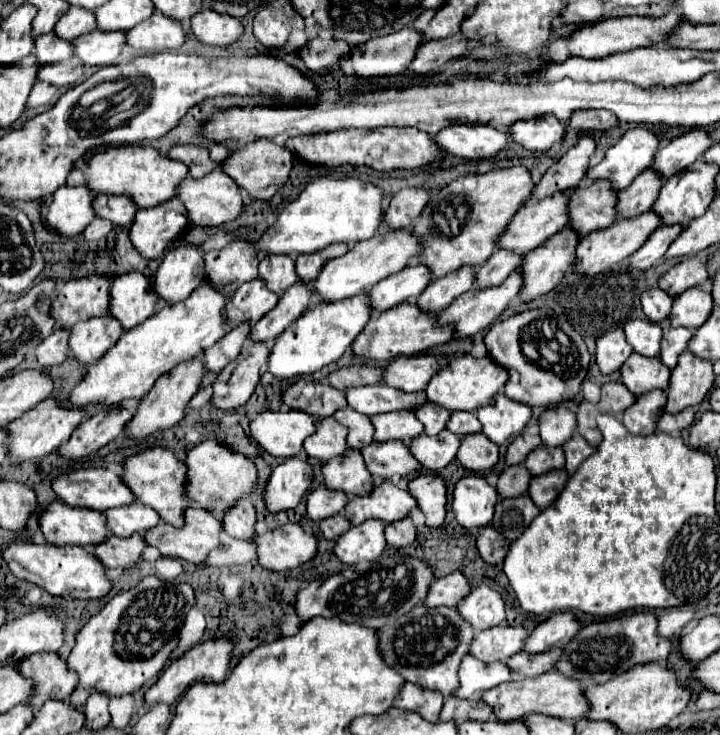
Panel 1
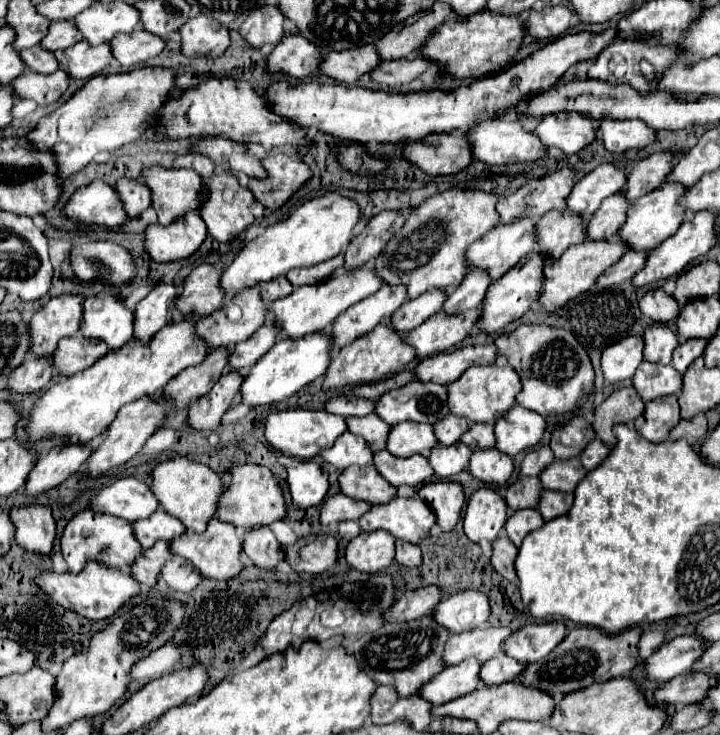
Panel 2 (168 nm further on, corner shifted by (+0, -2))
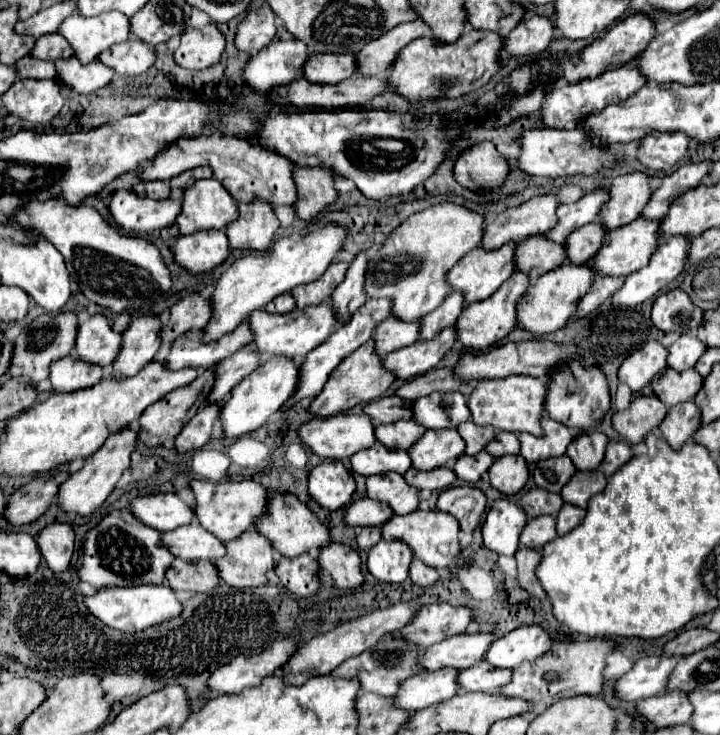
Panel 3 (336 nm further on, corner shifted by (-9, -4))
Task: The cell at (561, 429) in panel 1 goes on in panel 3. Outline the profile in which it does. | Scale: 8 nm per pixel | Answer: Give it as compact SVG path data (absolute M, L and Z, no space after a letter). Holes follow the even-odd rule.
M590 430L582 432L580 436L574 438L574 442L568 446L566 454L574 462L578 470L596 470L604 458L608 438L602 432Z

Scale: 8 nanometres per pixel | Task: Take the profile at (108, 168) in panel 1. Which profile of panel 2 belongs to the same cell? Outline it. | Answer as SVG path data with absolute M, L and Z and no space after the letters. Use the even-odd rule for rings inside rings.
M149 168L143 172L143 182L153 192L153 208L163 226L173 224L191 210L197 212L207 196L203 178L193 170Z

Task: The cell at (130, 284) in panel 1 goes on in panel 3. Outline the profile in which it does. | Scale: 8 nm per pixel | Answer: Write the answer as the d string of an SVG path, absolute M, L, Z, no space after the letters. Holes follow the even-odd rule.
M94 314L78 328L74 356L78 360L110 368L110 362L114 362L120 348L122 332L112 328L112 320L108 316Z

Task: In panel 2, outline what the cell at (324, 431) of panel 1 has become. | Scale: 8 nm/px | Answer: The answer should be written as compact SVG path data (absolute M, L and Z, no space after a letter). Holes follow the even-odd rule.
M345 432L345 436L337 438L337 444L321 456L331 462L339 470L347 470L349 466L371 466L373 464L373 450L365 442L365 438Z

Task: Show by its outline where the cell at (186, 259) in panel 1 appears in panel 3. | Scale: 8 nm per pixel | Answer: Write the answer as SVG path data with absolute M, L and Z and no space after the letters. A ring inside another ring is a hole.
M138 314L132 318L124 332L122 350L114 362L112 374L118 378L138 374L148 362L154 360L160 348L160 316Z

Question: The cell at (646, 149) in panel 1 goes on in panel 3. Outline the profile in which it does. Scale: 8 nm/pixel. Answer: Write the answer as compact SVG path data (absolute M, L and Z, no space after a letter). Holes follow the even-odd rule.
M596 188L584 194L578 202L562 204L558 208L558 224L548 232L548 238L554 242L564 242L576 228L590 222L598 222L602 204L606 204L610 198L608 194L608 188Z

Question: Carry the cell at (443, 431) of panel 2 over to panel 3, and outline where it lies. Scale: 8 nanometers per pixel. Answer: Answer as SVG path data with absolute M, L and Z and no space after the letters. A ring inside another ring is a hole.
M462 422L462 426L458 426L458 432L460 432L462 440L466 442L464 454L470 454L470 456L480 452L486 446L486 442L494 438L494 428L476 426L474 422Z

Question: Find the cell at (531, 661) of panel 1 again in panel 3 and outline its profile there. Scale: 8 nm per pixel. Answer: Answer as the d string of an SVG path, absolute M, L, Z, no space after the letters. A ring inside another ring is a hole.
M478 662L472 668L466 668L458 676L458 684L462 690L472 692L492 692L498 686L506 686L510 682L510 670L488 666L486 662Z

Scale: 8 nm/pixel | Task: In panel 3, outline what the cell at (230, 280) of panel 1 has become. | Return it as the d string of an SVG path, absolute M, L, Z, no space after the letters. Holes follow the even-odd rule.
M192 292L170 308L170 318L162 326L162 340L176 340L188 330L202 330L210 320L210 298Z

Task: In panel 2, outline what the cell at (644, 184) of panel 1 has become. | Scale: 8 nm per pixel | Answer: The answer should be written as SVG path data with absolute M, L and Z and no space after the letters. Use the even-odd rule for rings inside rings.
M621 194L605 198L601 208L589 218L585 226L587 240L615 240L617 228L621 228L625 220L627 208L629 208L629 202Z

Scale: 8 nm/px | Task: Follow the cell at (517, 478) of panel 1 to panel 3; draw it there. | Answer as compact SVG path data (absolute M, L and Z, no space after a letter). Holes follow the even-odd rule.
M530 488L528 492L522 494L520 498L520 506L524 508L524 512L534 518L534 516L556 516L560 512L564 502L560 502L560 494L542 490L542 488Z

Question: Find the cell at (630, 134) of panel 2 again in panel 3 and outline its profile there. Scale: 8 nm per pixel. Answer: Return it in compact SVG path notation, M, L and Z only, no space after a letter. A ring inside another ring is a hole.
M650 132L636 146L636 158L654 172L670 170L684 158L688 138L682 132Z

